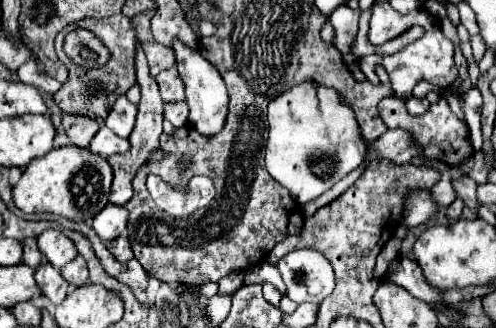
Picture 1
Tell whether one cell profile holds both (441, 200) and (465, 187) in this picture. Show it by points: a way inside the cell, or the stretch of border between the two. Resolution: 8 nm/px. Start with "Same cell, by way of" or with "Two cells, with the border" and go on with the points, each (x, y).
Two cells, with the border (457, 198), (456, 191), (454, 191), (454, 184), (452, 183), (452, 181), (454, 181), (454, 179), (460, 179), (460, 177), (464, 175)

